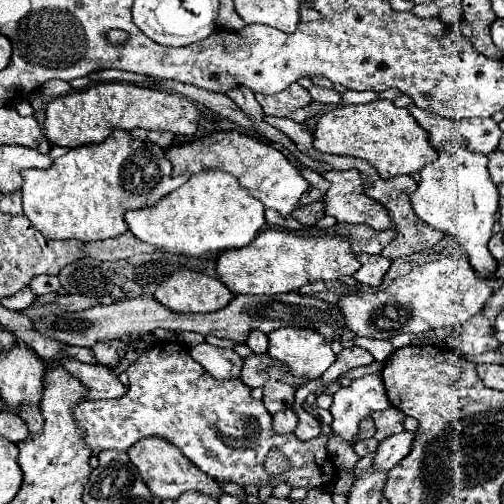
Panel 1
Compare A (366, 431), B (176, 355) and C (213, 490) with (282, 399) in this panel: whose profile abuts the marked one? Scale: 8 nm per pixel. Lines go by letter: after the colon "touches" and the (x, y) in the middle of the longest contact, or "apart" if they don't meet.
A: apart
B: touches (265, 408)
C: apart

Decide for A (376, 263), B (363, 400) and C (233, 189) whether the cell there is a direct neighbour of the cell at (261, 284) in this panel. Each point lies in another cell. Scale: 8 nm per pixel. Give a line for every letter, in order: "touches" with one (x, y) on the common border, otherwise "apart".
A: touches (359, 263)
B: apart
C: touches (240, 247)

